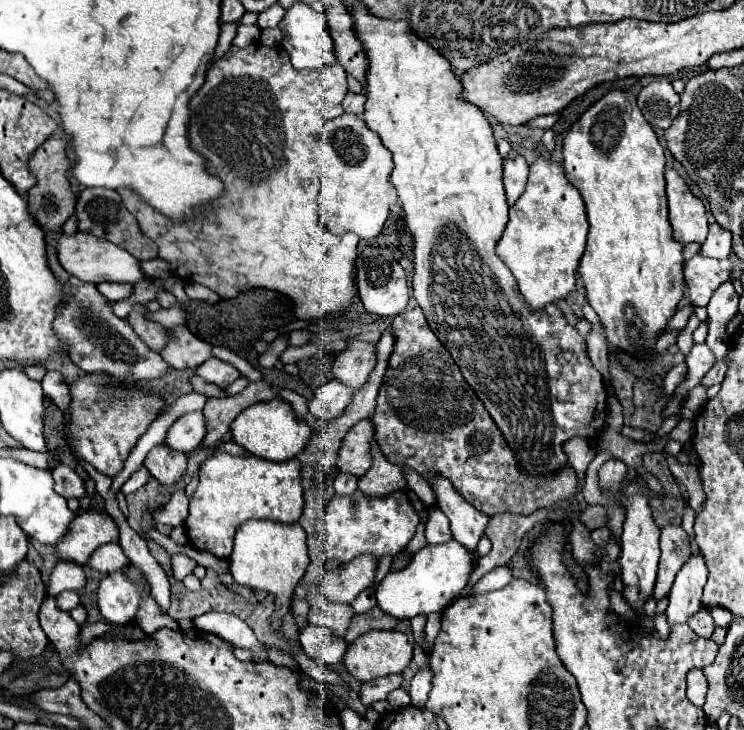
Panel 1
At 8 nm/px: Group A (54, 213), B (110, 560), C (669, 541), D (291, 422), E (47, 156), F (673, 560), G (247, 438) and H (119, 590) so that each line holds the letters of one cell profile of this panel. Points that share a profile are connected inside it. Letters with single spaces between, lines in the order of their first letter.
A E
B
C F
D G
H

